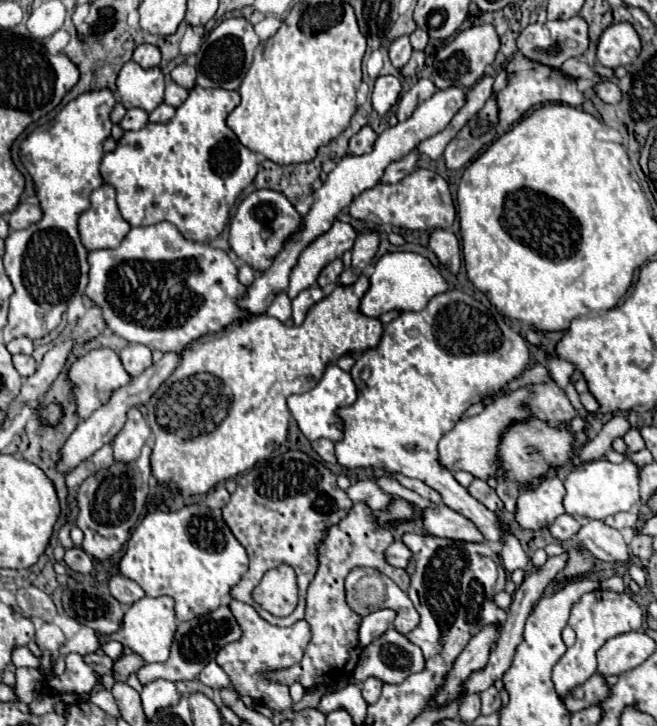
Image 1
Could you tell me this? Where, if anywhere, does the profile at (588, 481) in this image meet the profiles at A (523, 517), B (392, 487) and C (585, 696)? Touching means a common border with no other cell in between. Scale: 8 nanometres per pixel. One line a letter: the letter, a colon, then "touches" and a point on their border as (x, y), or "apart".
A: touches (564, 494)
B: apart
C: apart

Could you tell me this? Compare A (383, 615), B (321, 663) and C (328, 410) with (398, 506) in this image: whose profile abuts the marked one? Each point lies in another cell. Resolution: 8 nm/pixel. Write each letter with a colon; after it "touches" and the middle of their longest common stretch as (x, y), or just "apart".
A: apart
B: touches (380, 522)
C: apart

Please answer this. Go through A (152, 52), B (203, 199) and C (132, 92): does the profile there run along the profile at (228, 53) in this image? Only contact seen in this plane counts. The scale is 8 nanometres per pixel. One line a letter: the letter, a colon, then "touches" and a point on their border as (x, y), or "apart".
A: apart
B: touches (215, 87)
C: apart

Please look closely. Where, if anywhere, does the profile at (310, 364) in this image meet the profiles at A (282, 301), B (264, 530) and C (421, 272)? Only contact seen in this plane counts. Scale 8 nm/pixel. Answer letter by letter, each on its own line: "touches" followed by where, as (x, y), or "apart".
A: touches (274, 317)
B: touches (255, 463)
C: touches (363, 297)

